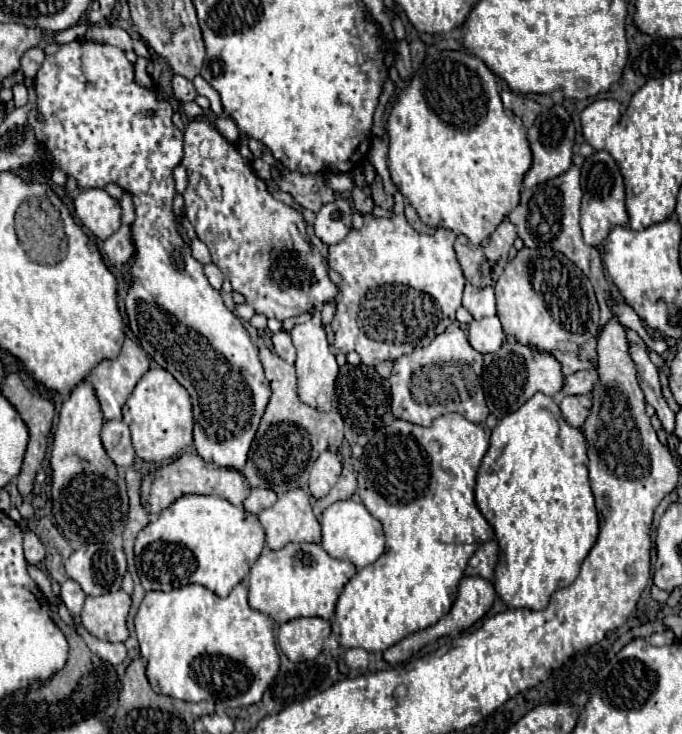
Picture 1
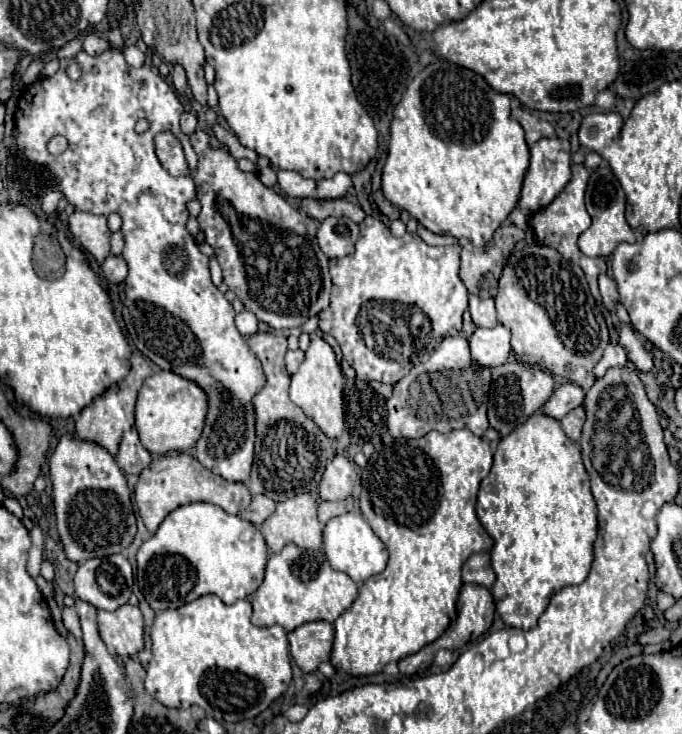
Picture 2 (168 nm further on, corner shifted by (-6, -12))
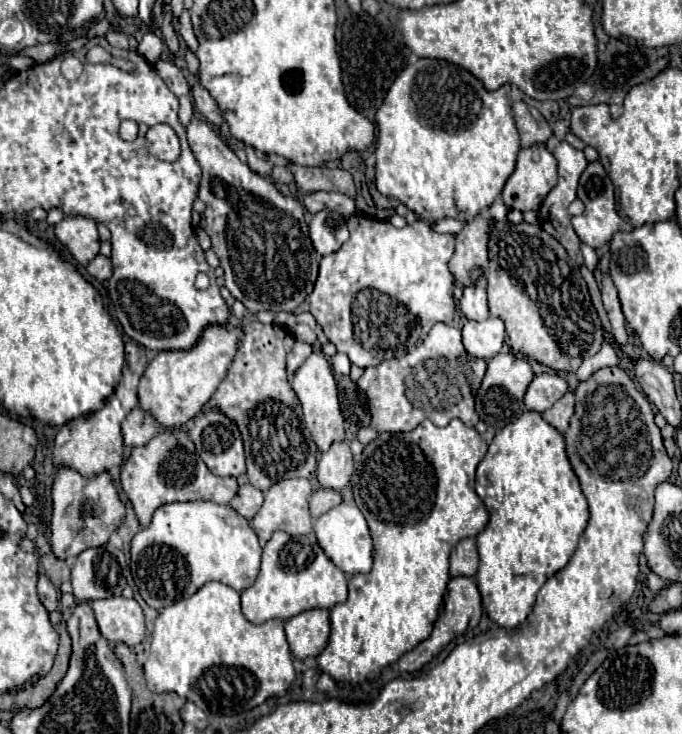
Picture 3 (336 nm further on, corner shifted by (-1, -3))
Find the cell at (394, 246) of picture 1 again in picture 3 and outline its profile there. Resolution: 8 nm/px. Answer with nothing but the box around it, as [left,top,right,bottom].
[308,213,456,367]

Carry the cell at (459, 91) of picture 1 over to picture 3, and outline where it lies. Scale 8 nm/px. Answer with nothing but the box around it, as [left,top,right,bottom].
[376,59,520,221]

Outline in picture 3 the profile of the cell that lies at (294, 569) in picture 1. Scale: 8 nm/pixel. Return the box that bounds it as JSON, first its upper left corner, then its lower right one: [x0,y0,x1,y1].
[242,531,348,623]

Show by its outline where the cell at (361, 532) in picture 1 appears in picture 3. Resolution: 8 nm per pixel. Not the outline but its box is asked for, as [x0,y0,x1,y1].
[314,503,374,575]

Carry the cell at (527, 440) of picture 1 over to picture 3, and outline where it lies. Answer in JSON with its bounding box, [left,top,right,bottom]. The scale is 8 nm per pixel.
[476,411,588,629]

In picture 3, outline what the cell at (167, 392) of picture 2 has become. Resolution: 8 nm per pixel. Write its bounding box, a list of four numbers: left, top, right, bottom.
[138,325,242,429]

